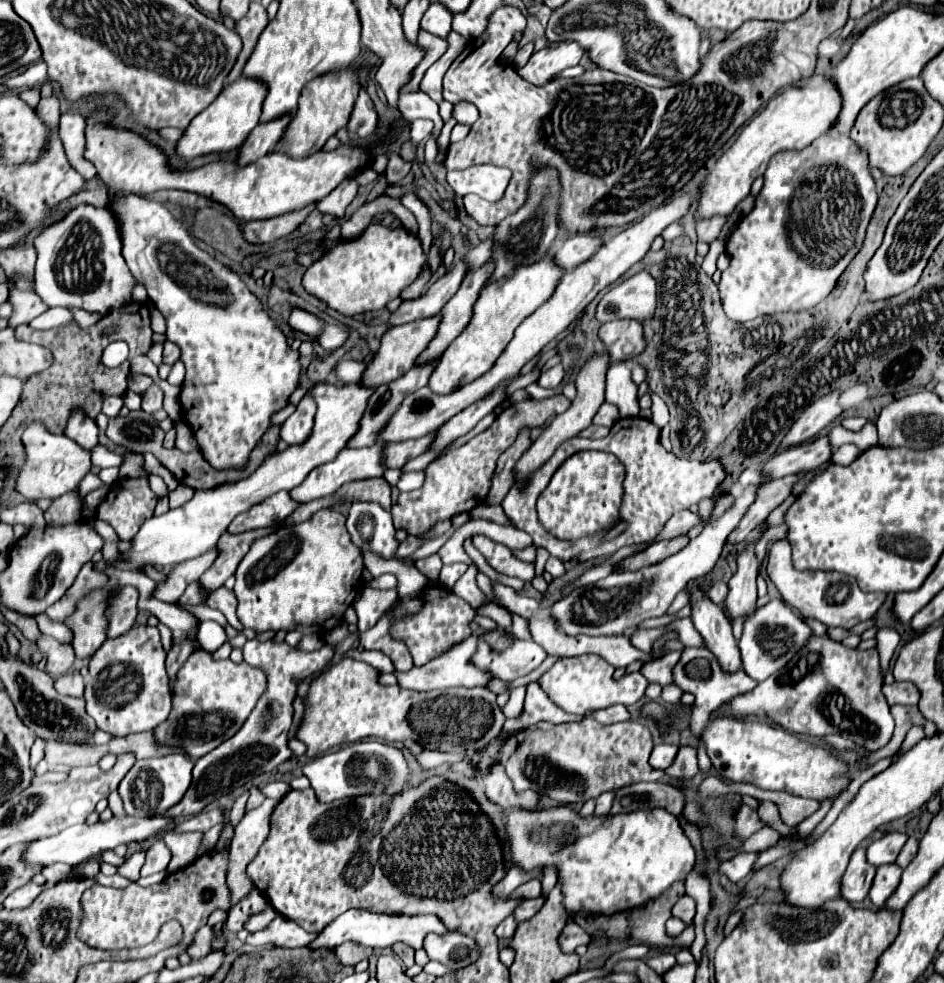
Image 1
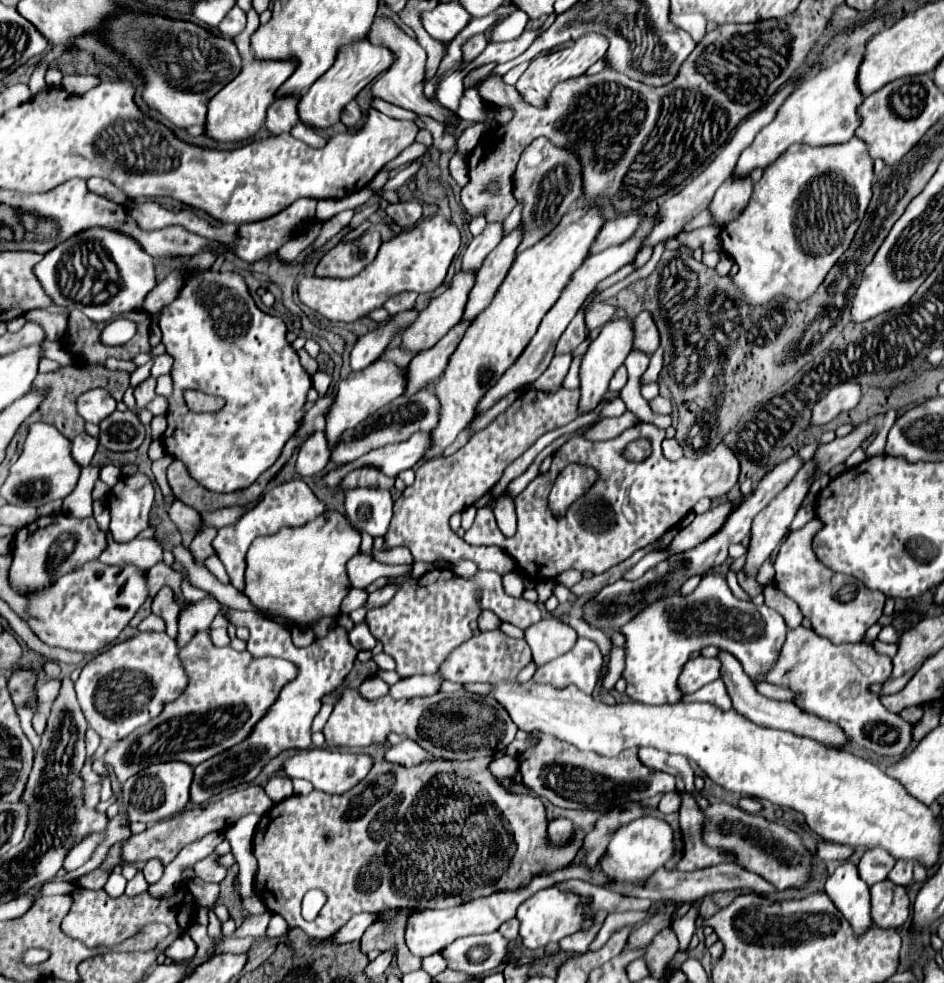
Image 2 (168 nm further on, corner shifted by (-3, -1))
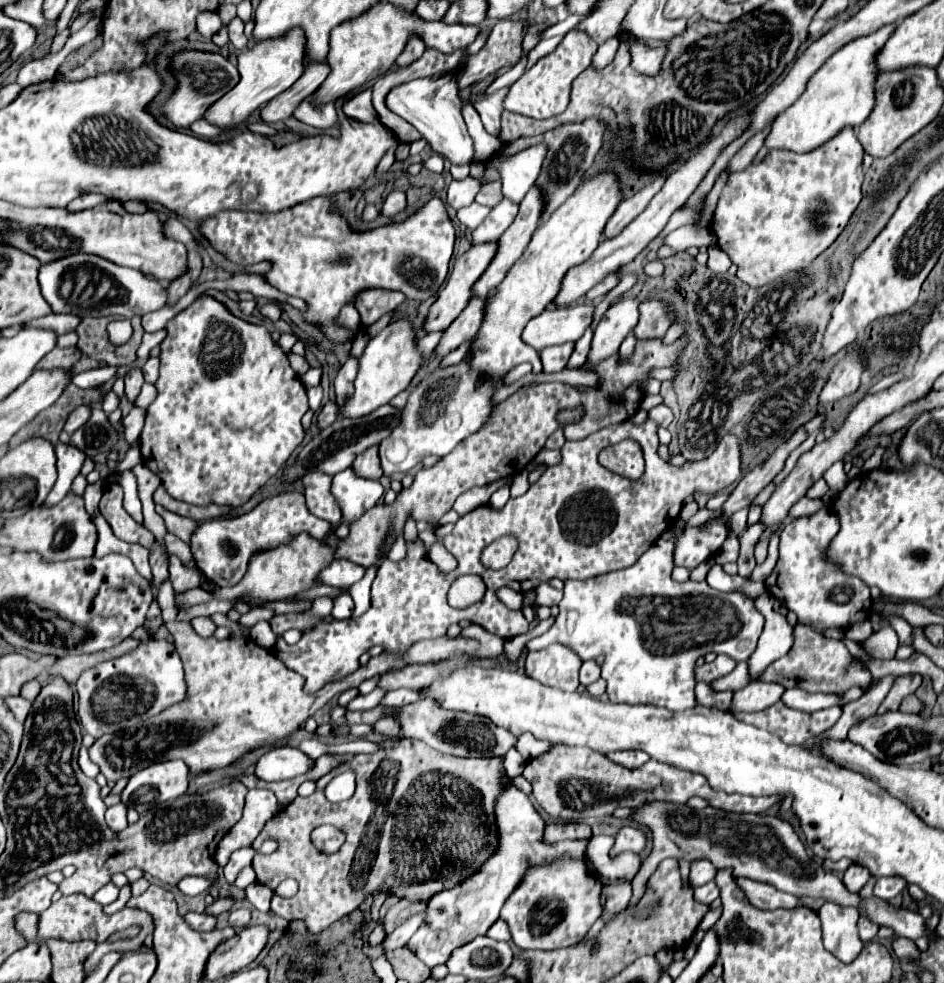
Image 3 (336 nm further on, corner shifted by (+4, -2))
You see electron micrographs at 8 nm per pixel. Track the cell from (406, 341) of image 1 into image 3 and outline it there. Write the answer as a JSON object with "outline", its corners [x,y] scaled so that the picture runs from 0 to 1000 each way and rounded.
{"outline":[[[512,246],[512,248],[501,248],[488,262],[482,264],[482,271],[480,271],[480,277],[476,279],[471,291],[465,295],[465,301],[463,305],[459,307],[457,315],[454,315],[454,321],[450,326],[450,336],[454,338],[463,338],[463,336],[471,336],[488,317],[490,313],[497,309],[499,305],[499,299],[501,299],[501,289],[510,283],[510,279],[516,275],[516,271],[520,269],[522,260],[526,256],[526,246]]]}

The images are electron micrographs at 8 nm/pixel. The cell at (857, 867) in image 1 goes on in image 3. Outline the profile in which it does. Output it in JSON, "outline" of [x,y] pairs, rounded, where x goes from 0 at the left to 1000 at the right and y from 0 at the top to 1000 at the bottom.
{"outline":[[[874,918],[865,930],[872,942],[870,946],[874,966],[878,966],[887,977],[895,981],[904,979],[914,964],[914,958],[910,956],[908,948],[910,928],[906,924],[891,924],[880,918]]]}

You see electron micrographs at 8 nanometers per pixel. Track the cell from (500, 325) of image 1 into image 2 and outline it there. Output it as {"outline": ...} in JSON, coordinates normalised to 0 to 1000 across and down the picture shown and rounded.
{"outline":[[[606,213],[581,241],[547,261],[521,308],[498,329],[487,351],[477,361],[472,377],[462,388],[460,400],[466,406],[468,416],[464,434],[456,440],[458,453],[451,457],[447,469],[466,465],[468,459],[479,453],[485,442],[498,430],[506,404],[511,404],[511,400],[515,400],[515,396],[519,396],[519,392],[532,384],[532,379],[561,349],[574,322],[585,314],[585,310],[606,286],[608,276],[621,263],[621,257],[638,227],[640,223],[633,213]]]}

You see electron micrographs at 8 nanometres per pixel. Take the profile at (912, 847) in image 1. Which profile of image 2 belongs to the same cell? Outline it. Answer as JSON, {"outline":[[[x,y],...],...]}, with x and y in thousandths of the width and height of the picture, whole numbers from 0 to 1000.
{"outline":[[[949,876],[947,884],[941,888],[943,896],[949,896],[951,900],[964,900],[966,898],[966,880],[964,876]]]}

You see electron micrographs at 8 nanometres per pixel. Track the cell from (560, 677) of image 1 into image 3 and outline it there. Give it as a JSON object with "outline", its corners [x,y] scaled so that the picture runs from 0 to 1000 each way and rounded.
{"outline":[[[586,655],[569,663],[560,663],[556,669],[556,682],[563,690],[571,692],[577,698],[588,698],[596,704],[611,702],[613,680],[613,669],[609,669],[605,661],[596,661],[596,657],[592,655]]]}

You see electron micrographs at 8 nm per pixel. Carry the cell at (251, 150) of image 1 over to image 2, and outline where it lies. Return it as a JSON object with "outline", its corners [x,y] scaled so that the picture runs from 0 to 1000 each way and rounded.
{"outline":[[[301,99],[286,107],[282,117],[282,131],[286,137],[299,137],[307,135],[316,123],[316,99]]]}

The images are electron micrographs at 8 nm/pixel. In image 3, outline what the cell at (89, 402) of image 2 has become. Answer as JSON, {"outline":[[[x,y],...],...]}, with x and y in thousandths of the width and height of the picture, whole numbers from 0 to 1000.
{"outline":[[[84,413],[84,415],[79,415],[79,417],[73,421],[73,425],[71,425],[67,437],[73,439],[73,442],[79,439],[84,433],[88,433],[88,429],[92,429],[92,421],[96,421],[96,417],[94,417],[92,413]]]}

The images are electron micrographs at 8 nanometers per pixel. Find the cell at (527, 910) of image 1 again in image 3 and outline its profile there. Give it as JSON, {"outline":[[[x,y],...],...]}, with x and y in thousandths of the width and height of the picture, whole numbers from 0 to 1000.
{"outline":[[[596,869],[582,879],[560,881],[554,895],[531,924],[541,956],[552,966],[590,966],[613,960],[637,932],[637,895],[622,887],[615,875]]]}

